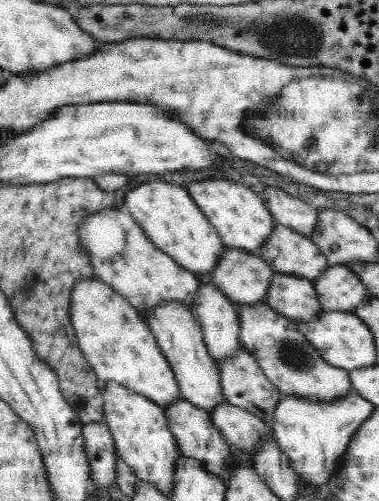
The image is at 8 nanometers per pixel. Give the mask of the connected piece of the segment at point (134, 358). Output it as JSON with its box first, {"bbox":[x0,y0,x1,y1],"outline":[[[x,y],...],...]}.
{"bbox":[70,279,180,405],"outline":[[[98,279],[77,281],[70,294],[71,324],[80,350],[94,369],[100,384],[119,383],[149,400],[165,405],[180,398],[173,370],[161,353],[144,317],[123,297]]]}

